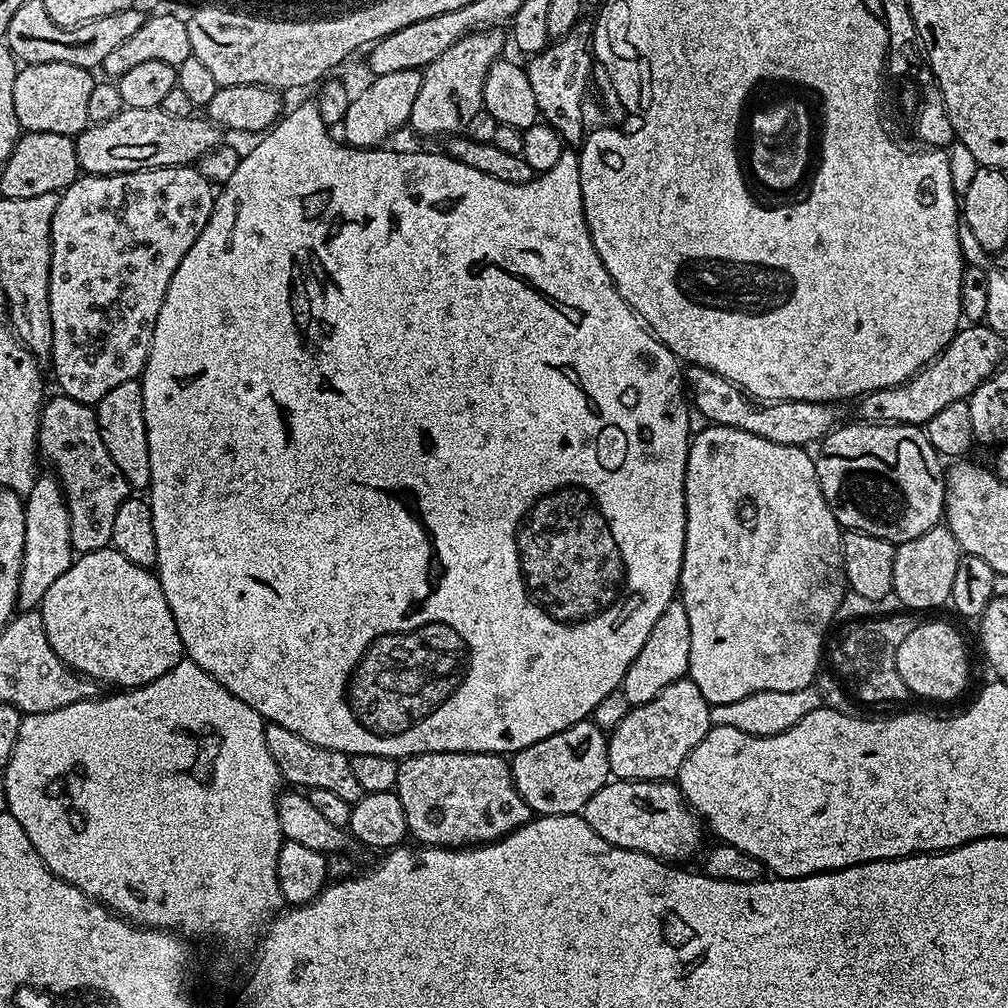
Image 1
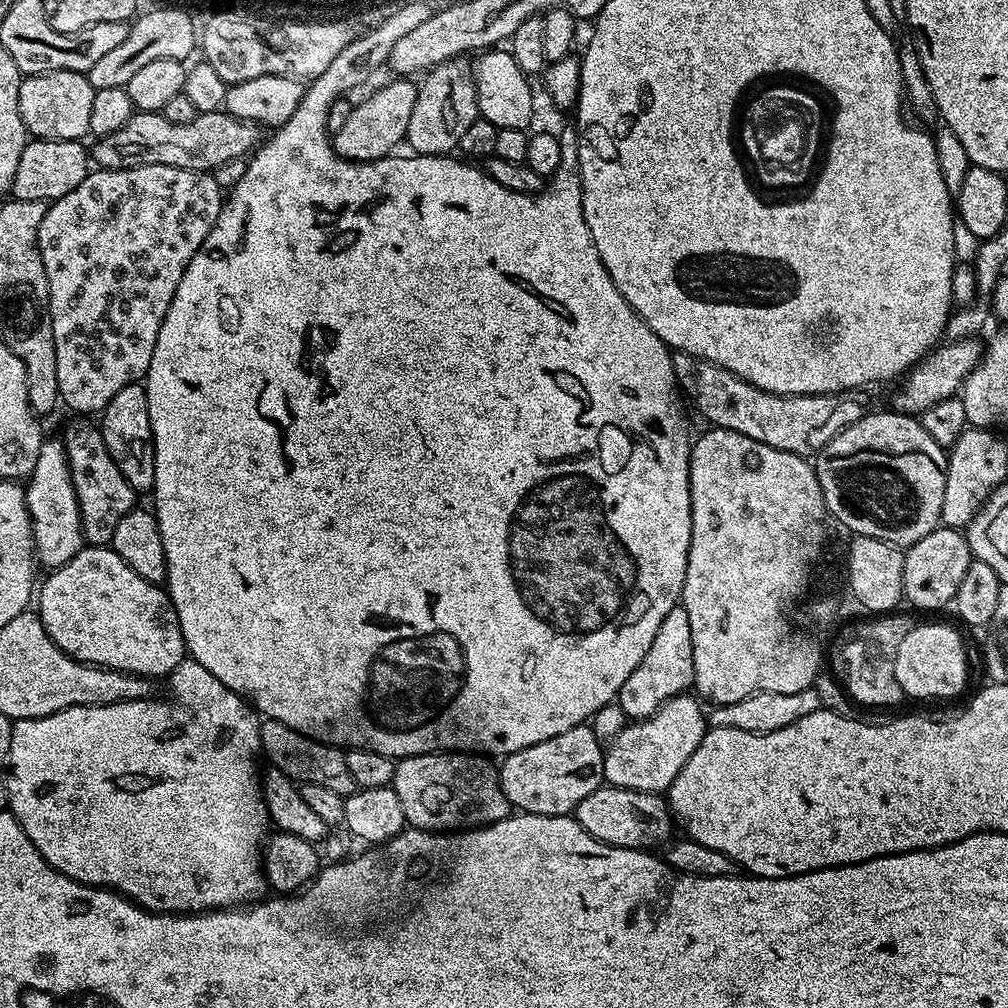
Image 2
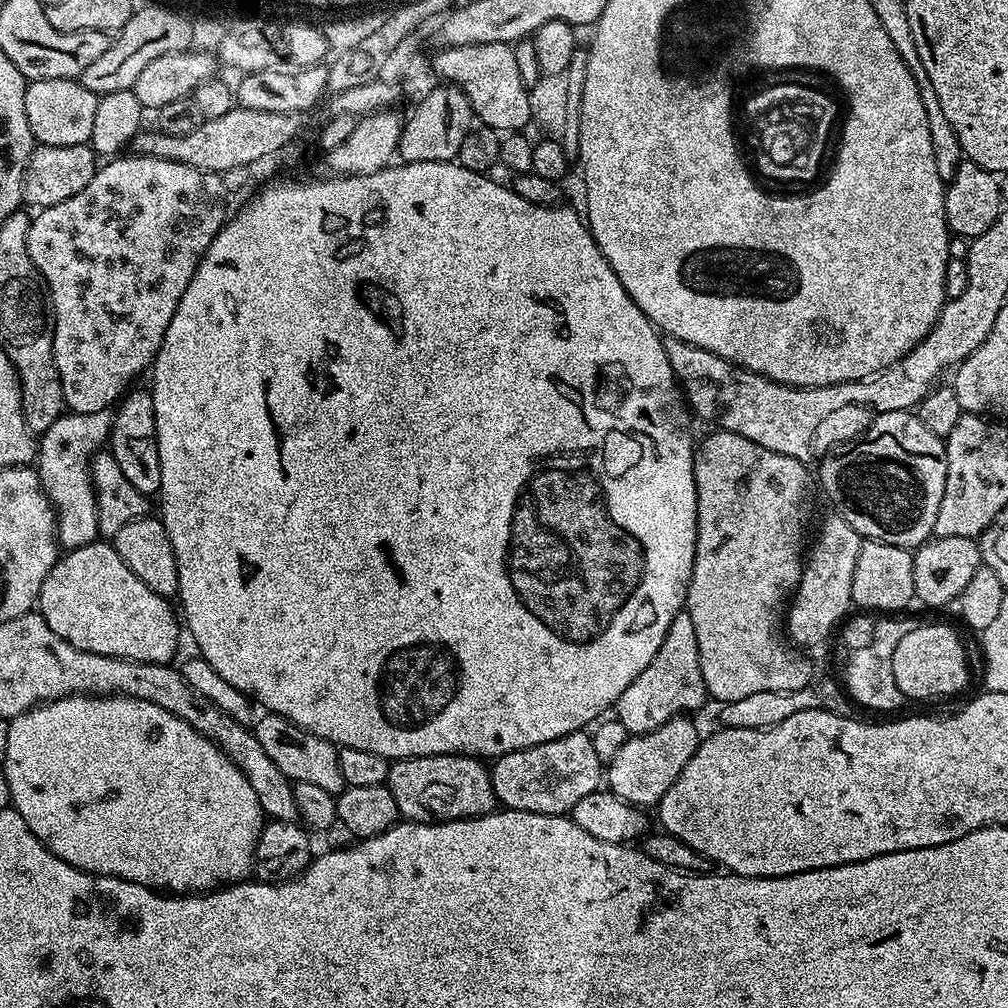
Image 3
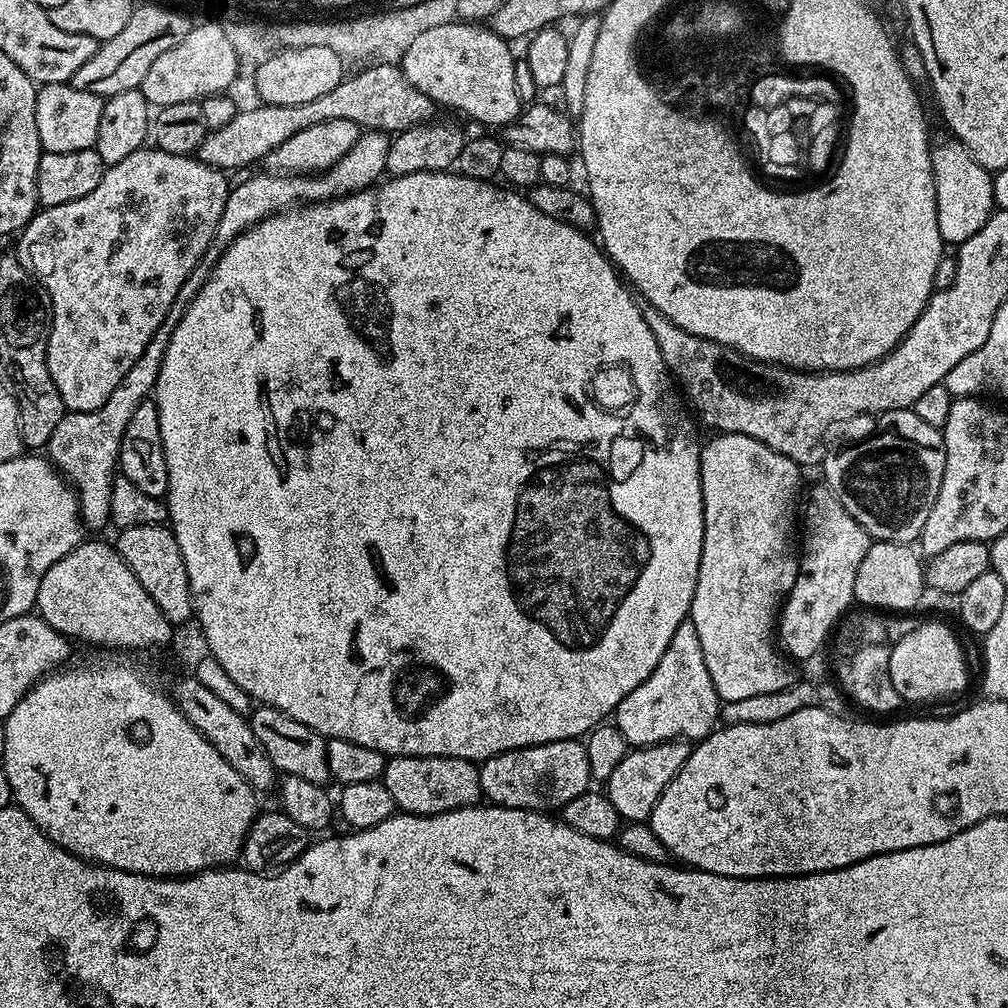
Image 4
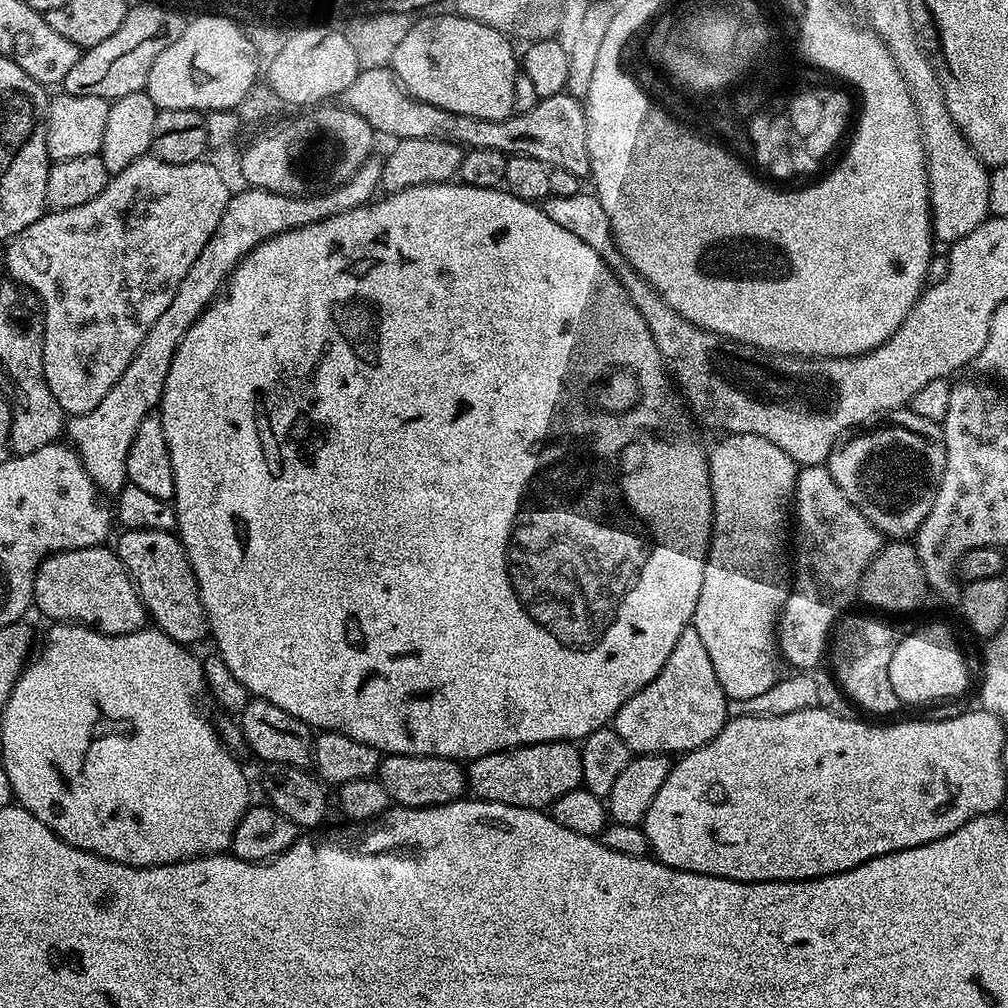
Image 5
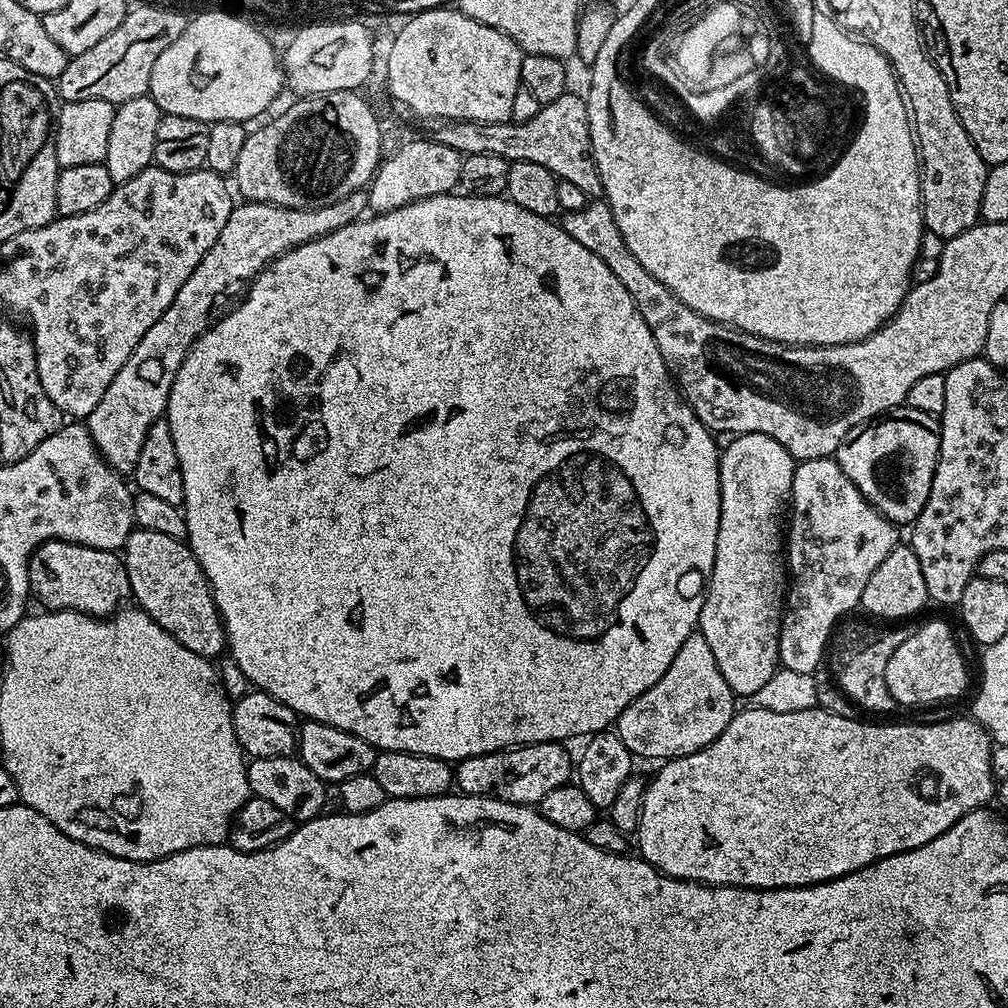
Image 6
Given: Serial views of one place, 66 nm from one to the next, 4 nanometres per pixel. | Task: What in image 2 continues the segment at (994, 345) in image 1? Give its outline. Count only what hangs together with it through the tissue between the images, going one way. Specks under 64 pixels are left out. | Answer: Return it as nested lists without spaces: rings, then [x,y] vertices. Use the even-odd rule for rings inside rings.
[[[956,338],[948,342],[952,344],[943,343],[925,356],[911,369],[910,375],[903,381],[905,384],[893,394],[891,411],[901,412],[904,416],[919,417],[926,410],[930,410],[930,406],[938,406],[938,402],[957,395],[963,389],[968,375],[980,364],[986,351],[985,345],[978,341],[976,338]]]

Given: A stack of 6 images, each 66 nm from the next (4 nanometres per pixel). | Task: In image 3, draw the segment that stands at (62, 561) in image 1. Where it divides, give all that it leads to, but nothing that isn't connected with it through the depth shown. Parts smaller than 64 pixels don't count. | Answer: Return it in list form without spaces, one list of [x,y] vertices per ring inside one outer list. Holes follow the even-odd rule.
[[[69,411],[60,416],[50,430],[39,433],[34,467],[40,475],[42,490],[56,511],[56,538],[61,549],[71,550],[94,544],[100,536],[90,465],[93,456],[108,443],[108,435],[112,433],[112,417],[111,411],[94,414]]]

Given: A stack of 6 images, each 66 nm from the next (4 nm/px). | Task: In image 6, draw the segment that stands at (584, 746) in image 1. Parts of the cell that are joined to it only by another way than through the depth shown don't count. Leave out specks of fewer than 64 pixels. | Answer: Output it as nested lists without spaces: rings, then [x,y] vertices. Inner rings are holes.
[[[563,743],[550,744],[522,744],[511,748],[502,748],[498,752],[487,752],[474,758],[459,761],[454,768],[454,784],[465,796],[485,796],[511,804],[539,805],[550,790],[558,790],[558,786],[569,783],[574,776],[574,760],[568,757],[568,752]]]

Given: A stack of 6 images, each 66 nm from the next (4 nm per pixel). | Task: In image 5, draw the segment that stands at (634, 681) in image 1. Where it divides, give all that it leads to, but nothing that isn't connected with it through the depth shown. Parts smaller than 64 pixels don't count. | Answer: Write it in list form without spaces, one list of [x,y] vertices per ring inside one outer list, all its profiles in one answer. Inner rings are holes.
[[[694,626],[682,630],[678,642],[674,642],[674,650],[670,650],[670,658],[666,658],[666,666],[658,670],[658,674],[638,694],[634,694],[618,710],[612,719],[611,727],[616,729],[618,738],[628,744],[629,753],[642,756],[662,756],[665,754],[683,754],[701,748],[722,731],[730,719],[730,701],[722,690],[722,682],[718,682],[718,674],[714,674],[714,662],[710,662],[710,654],[702,642],[698,630]]]

